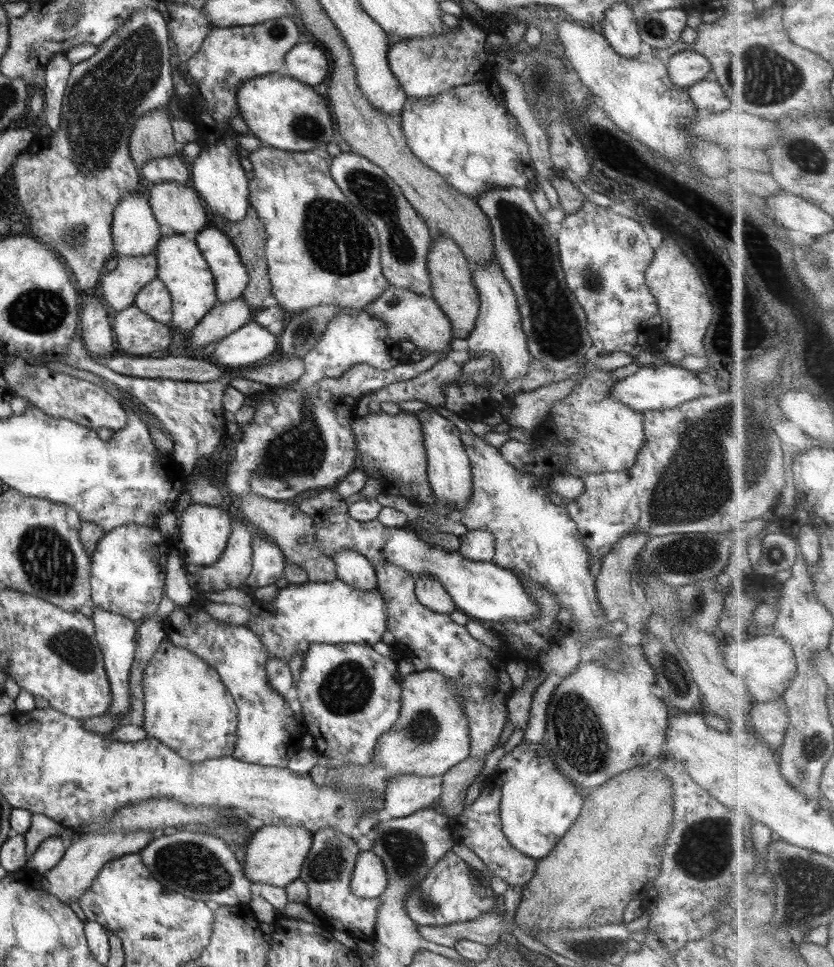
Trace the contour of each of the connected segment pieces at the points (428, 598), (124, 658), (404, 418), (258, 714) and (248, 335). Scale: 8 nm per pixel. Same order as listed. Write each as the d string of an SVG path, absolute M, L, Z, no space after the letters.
M420 573L416 577L414 593L420 604L434 612L449 615L457 608L442 583L438 582L438 578L430 576L430 573Z
M91 603L92 608L92 622L96 628L96 638L100 645L104 669L110 682L110 689L113 698L111 708L106 713L108 716L117 716L124 721L125 716L129 712L130 707L130 692L129 692L129 675L132 663L134 662L134 653L136 646L136 631L137 625L130 618L123 617L119 614L104 610Z
M382 410L380 413L369 412L368 415L356 415L354 417L354 420L352 420L352 431L354 431L356 450L360 454L360 458L362 458L365 474L372 478L375 477L380 481L384 494L406 497L424 507L432 507L432 505L437 504L437 498L434 496L427 478L427 456L424 448L424 434L422 434L422 426L418 417L404 410L395 417Z
M196 598L190 604L174 607L174 612L164 620L167 638L175 645L190 649L197 657L206 661L206 664L212 666L230 695L236 699L238 726L232 758L260 766L286 768L288 761L301 750L301 739L304 732L300 732L296 727L297 722L293 718L295 713L288 704L288 698L282 697L269 686L266 673L266 663L269 658L266 646L262 643L262 639L258 638L258 635L252 629L248 629L246 625L238 626L218 622L210 613L200 609L200 603L203 601L202 598Z
M255 320L214 344L212 362L220 366L248 366L267 360L278 348L278 338Z

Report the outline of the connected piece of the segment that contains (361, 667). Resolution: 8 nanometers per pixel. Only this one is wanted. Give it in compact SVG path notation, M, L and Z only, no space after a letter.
M312 643L303 654L300 679L292 694L302 704L302 722L306 732L315 739L317 753L340 763L368 764L372 761L378 738L398 721L401 710L400 682L396 662L376 652L370 645Z

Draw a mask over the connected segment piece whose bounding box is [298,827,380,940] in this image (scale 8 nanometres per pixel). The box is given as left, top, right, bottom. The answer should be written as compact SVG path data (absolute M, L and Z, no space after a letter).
M324 827L312 835L312 846L298 878L308 887L308 898L304 904L311 914L316 913L322 918L329 930L344 931L356 940L370 940L378 920L380 899L361 899L350 889L352 870L362 851L350 835L334 831L334 827Z

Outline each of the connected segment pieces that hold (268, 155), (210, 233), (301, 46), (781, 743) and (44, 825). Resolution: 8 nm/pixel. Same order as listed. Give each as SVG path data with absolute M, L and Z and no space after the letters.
M262 143L258 150L244 153L253 164L253 178L249 180L249 205L257 211L259 218L264 224L265 234L267 235L267 240L265 241L267 272L271 280L272 296L278 301L278 306L281 306L288 315L308 310L310 306L322 306L322 304L362 310L366 306L366 302L374 302L376 298L380 298L386 292L389 282L381 270L379 235L375 227L368 221L364 212L353 206L350 203L350 199L342 193L342 189L334 182L329 171L330 162L333 157L330 156L325 148L294 152L280 150Z
M208 225L194 240L214 276L218 304L242 297L248 272L227 234Z
M312 42L298 43L284 58L282 74L315 88L330 74L330 58Z
M787 700L759 703L752 712L752 720L748 725L766 738L766 742L780 749L785 746L786 733L792 725L791 711Z
M43 814L32 815L30 826L25 836L26 858L28 859L36 852L40 843L52 835L60 835L66 843L74 840L73 832L69 827L63 827Z

